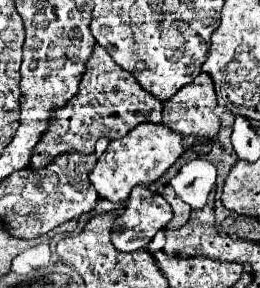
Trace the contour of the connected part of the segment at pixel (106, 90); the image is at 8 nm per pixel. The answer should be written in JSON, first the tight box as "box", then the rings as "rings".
{"box":[28,45,162,169],"rings":[[[100,45],[94,47],[90,61],[86,61],[86,73],[82,75],[78,87],[78,93],[64,107],[52,109],[50,127],[42,135],[42,141],[34,145],[34,153],[28,165],[30,169],[46,167],[50,161],[54,161],[54,157],[62,153],[92,153],[94,143],[100,137],[118,139],[140,123],[162,121],[162,103],[158,97],[146,93],[132,77],[132,73],[116,65]]]}

